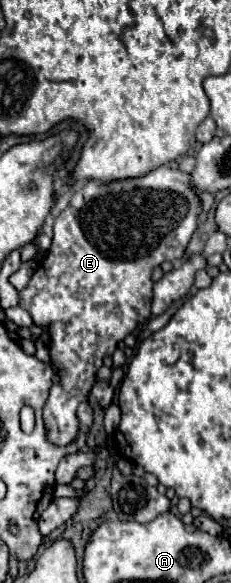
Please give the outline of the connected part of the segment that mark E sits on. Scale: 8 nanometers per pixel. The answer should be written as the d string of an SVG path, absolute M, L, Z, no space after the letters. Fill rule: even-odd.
M166 165L162 167L156 167L152 169L150 173L146 173L144 177L134 177L134 179L118 179L118 181L108 181L108 183L102 183L102 181L86 181L74 195L72 195L72 201L70 205L56 217L56 225L54 225L54 243L52 247L48 249L48 255L46 259L42 261L42 265L34 271L30 283L20 291L20 307L24 307L34 323L38 327L48 327L48 333L50 333L50 339L52 339L52 345L50 345L50 359L54 363L54 367L58 369L56 371L56 377L58 381L50 387L50 397L44 405L44 421L46 421L46 429L48 429L48 439L56 445L68 445L70 441L76 439L78 435L78 417L76 417L76 409L82 401L88 399L90 395L90 389L92 385L98 381L96 373L98 369L102 367L102 359L106 355L112 355L116 351L116 345L118 341L122 341L128 333L132 333L138 325L146 323L150 319L150 303L152 303L152 269L164 261L170 261L170 259L180 259L186 251L186 245L190 243L190 237L192 233L196 231L196 225L198 225L198 215L200 215L200 199L196 195L196 191L190 187L190 175L188 173L182 173L180 169L170 169Z

